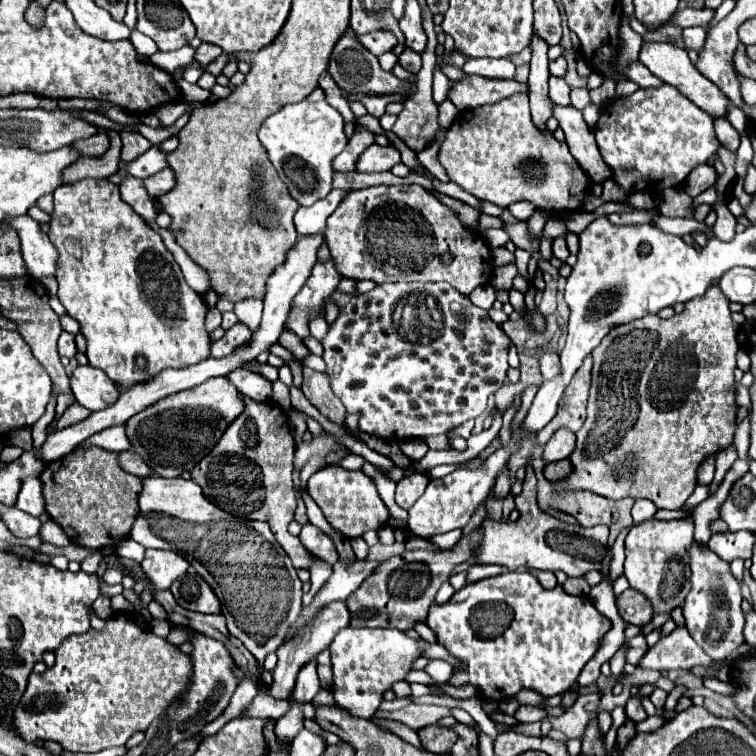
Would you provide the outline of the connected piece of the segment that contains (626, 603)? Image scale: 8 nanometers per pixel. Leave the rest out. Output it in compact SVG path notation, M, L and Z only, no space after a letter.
M627 589L619 599L617 599L617 607L621 617L637 627L643 627L647 623L651 623L653 619L653 605L647 597L643 597L643 593L635 593L635 589Z

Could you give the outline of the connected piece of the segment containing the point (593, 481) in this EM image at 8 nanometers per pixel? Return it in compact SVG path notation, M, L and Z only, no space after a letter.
M717 285L707 289L703 297L689 301L685 311L671 319L647 315L611 329L591 353L591 395L587 419L575 433L577 447L569 455L573 469L565 479L553 481L553 491L591 491L607 499L649 499L657 509L681 509L697 487L695 473L701 461L733 443L737 429L733 381L737 351L737 325L731 319L729 301Z

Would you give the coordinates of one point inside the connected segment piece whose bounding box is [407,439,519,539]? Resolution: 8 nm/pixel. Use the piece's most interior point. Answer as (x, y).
(448, 503)

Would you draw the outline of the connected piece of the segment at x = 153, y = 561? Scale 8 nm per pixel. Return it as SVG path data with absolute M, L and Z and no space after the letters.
M147 549L141 569L145 571L145 575L153 581L153 585L157 589L169 589L175 579L179 579L187 573L189 563L175 551Z

